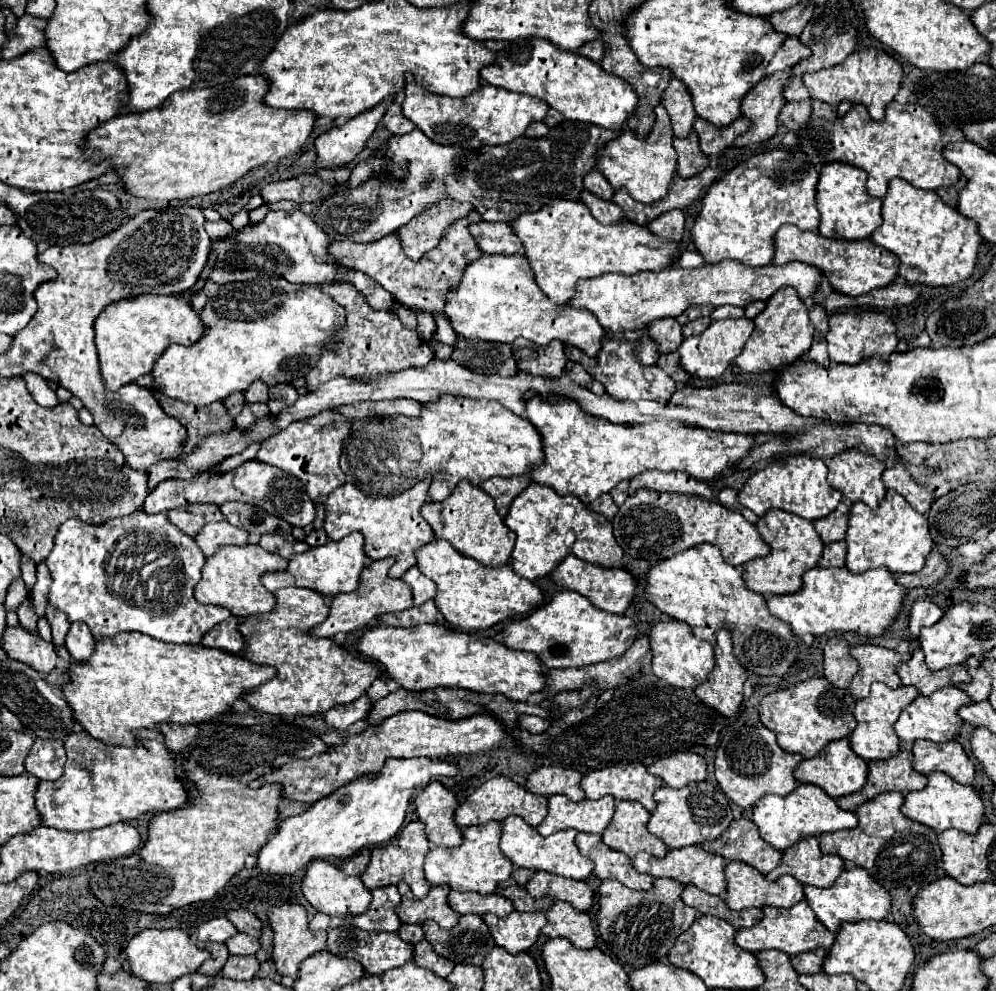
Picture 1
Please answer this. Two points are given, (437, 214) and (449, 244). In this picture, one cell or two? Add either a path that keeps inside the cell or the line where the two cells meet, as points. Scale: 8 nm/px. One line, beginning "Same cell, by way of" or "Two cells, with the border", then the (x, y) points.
Two cells, with the border (397, 232), (404, 253), (412, 261), (417, 261), (440, 243), (444, 231), (448, 230), (452, 223), (475, 210)

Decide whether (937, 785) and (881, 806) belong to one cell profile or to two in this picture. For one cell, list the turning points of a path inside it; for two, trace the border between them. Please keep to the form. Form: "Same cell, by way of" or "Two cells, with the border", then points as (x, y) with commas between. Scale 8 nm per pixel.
Two cells, with the border (905, 796), (904, 804), (901, 808), (902, 815), (905, 815), (908, 819), (913, 819), (916, 823), (931, 827), (937, 834)

